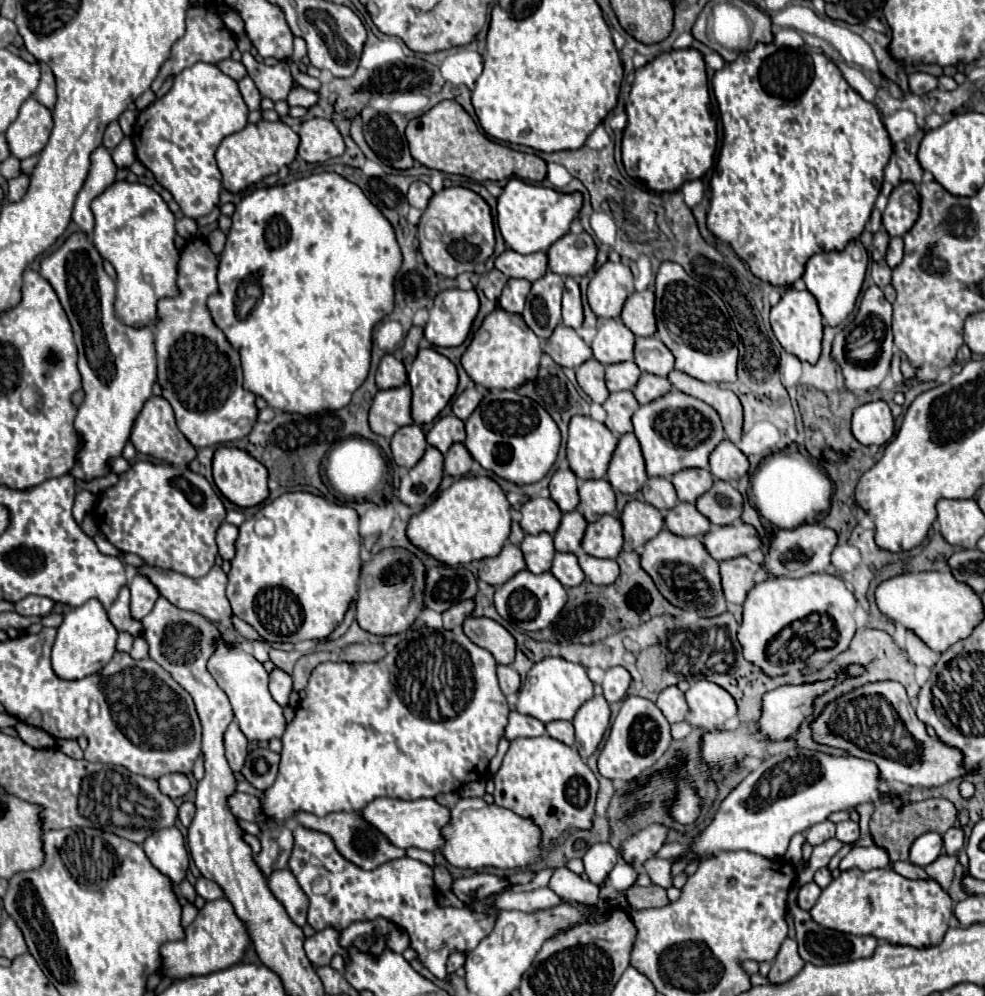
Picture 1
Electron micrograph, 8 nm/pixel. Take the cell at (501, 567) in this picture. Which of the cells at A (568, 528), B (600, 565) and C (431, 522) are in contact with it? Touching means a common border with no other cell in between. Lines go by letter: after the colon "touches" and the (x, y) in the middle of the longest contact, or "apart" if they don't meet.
A: apart
B: apart
C: touches (493, 555)

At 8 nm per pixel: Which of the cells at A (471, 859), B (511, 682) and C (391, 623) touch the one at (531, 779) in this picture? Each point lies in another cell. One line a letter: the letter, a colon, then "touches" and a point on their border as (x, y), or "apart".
A: touches (526, 817)
B: apart
C: apart

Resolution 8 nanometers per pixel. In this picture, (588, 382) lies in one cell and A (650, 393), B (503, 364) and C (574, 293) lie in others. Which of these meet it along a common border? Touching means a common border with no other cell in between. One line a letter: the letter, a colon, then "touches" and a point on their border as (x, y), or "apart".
A: apart
B: apart
C: apart

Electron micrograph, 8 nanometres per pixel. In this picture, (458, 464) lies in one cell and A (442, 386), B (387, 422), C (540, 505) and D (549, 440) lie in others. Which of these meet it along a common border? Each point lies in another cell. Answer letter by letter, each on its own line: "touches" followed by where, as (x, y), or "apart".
A: apart
B: apart
C: apart
D: touches (468, 451)

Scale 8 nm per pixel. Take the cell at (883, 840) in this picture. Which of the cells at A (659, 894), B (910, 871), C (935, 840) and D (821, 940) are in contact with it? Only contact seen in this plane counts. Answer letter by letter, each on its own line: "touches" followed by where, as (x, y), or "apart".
A: apart
B: touches (899, 860)
C: touches (917, 837)
D: apart

